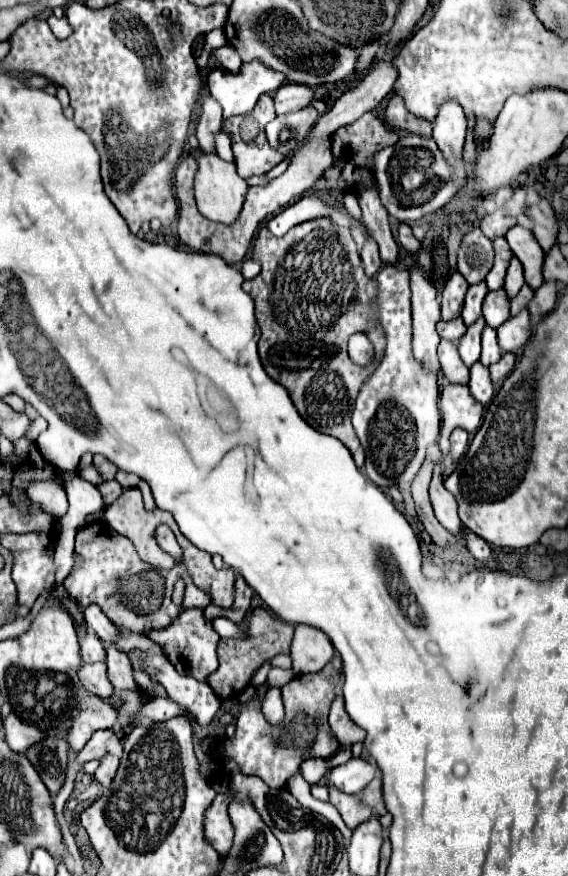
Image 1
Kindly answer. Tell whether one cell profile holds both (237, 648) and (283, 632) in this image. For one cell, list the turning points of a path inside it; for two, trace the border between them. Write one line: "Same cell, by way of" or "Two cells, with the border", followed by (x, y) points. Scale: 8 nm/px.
Same cell, by way of (245, 648), (272, 626)

